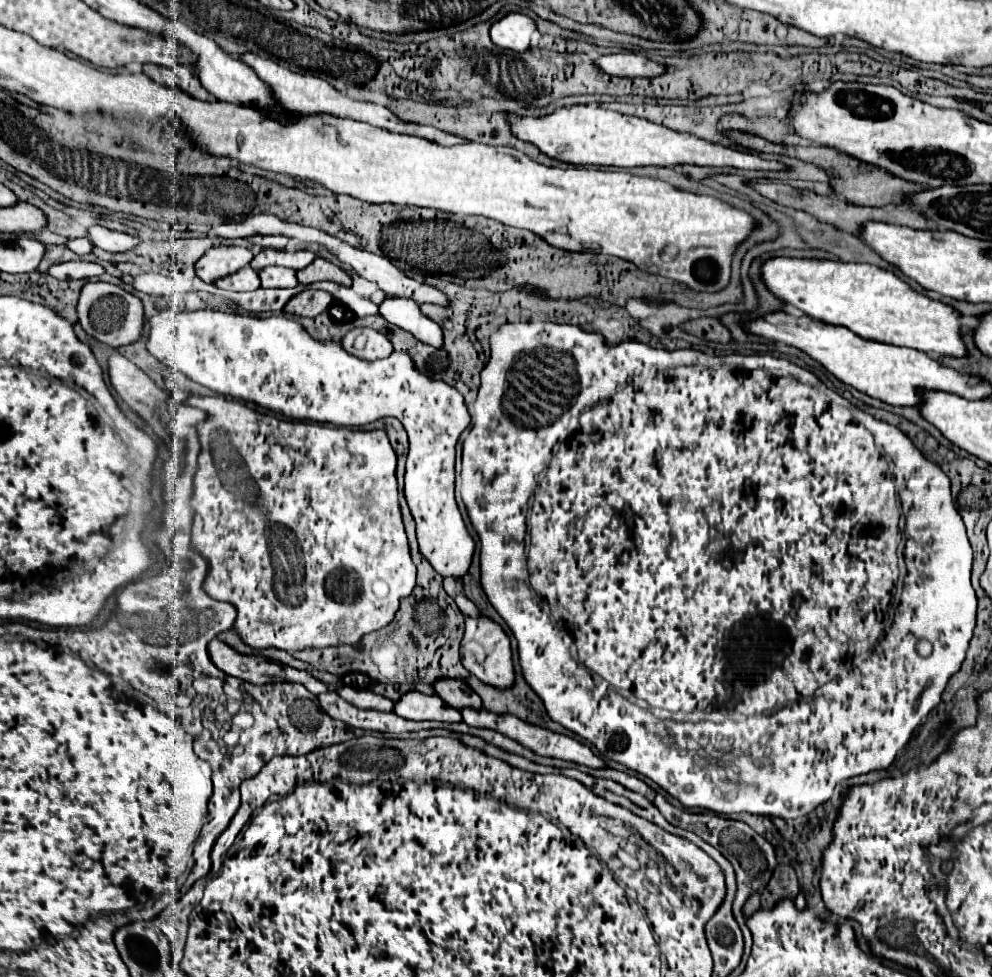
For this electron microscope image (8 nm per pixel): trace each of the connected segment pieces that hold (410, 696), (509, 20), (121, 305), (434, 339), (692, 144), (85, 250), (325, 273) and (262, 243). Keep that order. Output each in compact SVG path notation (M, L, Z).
M410 690L400 696L394 704L394 712L406 720L438 720L438 722L460 722L460 710L448 706L438 694L422 694Z
M508 12L490 28L490 38L496 46L508 48L514 52L524 52L530 46L530 36L536 30L536 24L530 16Z
M88 282L82 288L80 302L78 302L78 316L80 316L82 328L90 336L94 336L96 340L100 340L112 348L132 344L144 332L144 306L142 306L142 302L136 296L122 290L120 286L106 284L106 282Z
M386 298L380 304L380 316L384 316L388 322L396 324L398 328L404 328L406 332L412 332L418 340L442 348L444 346L444 334L442 328L426 318L418 304L410 298Z
M586 104L562 106L546 116L518 116L508 112L512 134L518 140L534 144L540 152L560 162L570 162L576 166L676 166L676 164L698 164L698 166L734 166L748 170L780 170L780 162L768 162L752 152L722 146L716 142L694 138L692 134L680 134L666 126L648 122L644 118L618 114L604 108L594 108Z
M74 238L74 240L68 240L68 248L80 256L84 254L90 254L92 252L92 242L88 238Z
M316 258L310 266L298 270L298 282L300 284L312 284L312 282L318 282L318 280L330 280L330 282L338 282L342 286L352 286L352 280L350 276L338 268L336 264L324 260L324 258Z
M250 236L246 238L248 242L252 242L254 246L260 246L260 248L284 248L288 244L288 238L286 236Z

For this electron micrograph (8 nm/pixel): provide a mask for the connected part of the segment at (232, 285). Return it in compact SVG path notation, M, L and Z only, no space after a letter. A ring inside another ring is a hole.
M246 266L242 270L238 270L236 274L230 274L222 280L216 280L214 282L218 288L224 288L224 290L234 290L234 292L250 292L250 290L258 290L260 288L260 278L258 274Z

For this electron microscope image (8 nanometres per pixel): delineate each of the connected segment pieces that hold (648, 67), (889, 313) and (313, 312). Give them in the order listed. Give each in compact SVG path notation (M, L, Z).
M636 52L600 56L596 64L610 76L648 76L652 78L652 76L666 72L666 66L652 62L644 54L636 54Z
M776 256L762 262L764 286L782 302L796 306L806 316L846 326L854 334L884 344L916 348L934 356L964 356L966 346L960 338L958 314L942 302L936 302L894 276L872 264L818 260L818 258L786 258Z
M304 290L302 294L296 294L286 306L284 312L304 316L304 318L316 318L318 314L326 312L332 304L332 296L324 290Z

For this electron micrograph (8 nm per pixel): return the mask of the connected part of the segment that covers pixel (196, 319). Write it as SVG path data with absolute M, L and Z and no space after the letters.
M168 308L150 318L150 334L146 348L172 370L182 372L190 380L222 394L254 402L262 408L280 412L294 420L312 420L336 426L362 426L384 416L398 418L408 432L406 460L406 500L414 522L416 538L422 556L442 576L464 576L474 554L474 540L468 534L464 520L454 500L454 446L462 430L470 424L470 414L464 398L446 382L430 380L414 368L408 354L392 352L388 358L366 362L342 350L338 342L318 342L294 320L284 316L254 318L242 314L226 314L220 310L182 312Z

